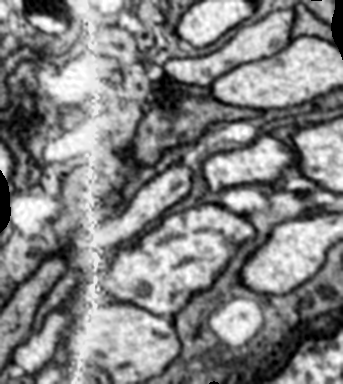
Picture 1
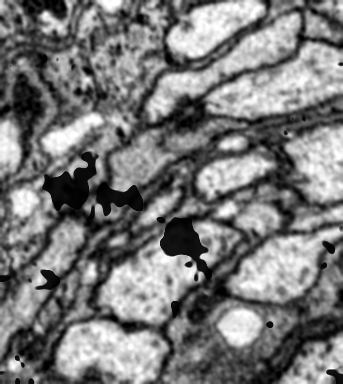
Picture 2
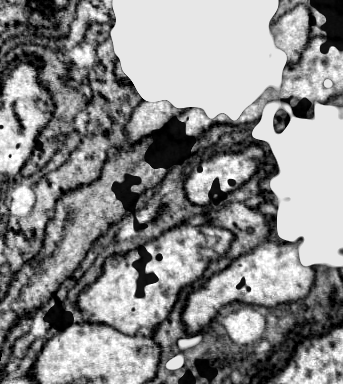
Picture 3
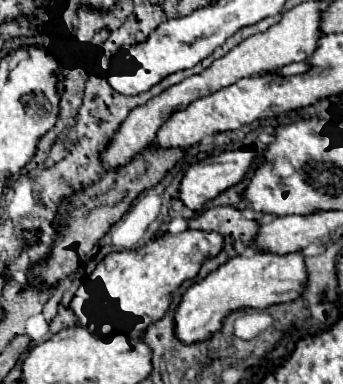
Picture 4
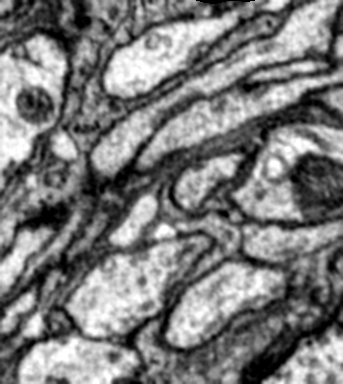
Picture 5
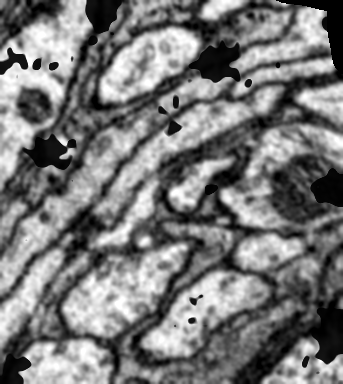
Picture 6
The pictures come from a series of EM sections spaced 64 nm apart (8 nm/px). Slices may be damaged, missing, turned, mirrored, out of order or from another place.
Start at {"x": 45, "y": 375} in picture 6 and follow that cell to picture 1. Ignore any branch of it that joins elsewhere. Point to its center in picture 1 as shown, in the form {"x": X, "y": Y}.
{"x": 133, "y": 346}

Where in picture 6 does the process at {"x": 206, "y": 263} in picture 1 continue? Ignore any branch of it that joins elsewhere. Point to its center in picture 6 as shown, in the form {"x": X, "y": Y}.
{"x": 125, "y": 287}

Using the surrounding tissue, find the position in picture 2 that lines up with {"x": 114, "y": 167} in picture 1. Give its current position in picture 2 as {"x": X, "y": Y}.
{"x": 115, "y": 174}

